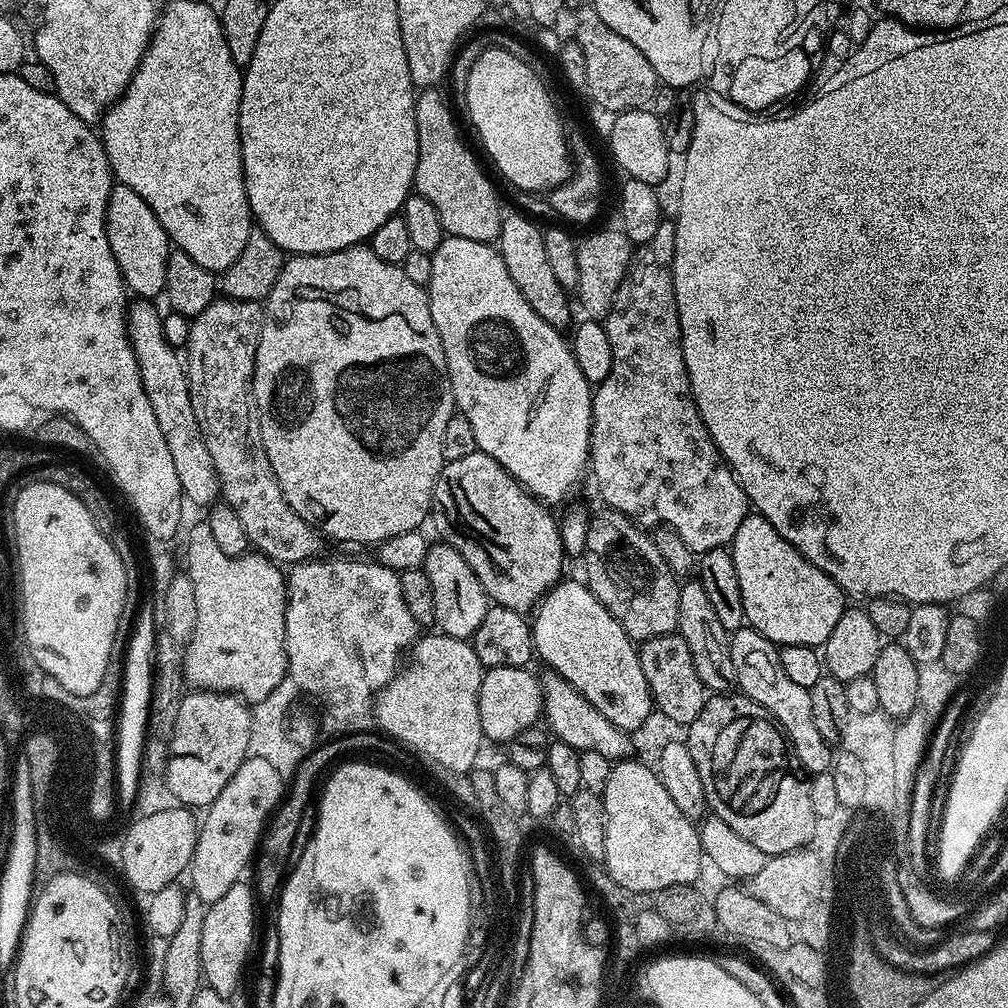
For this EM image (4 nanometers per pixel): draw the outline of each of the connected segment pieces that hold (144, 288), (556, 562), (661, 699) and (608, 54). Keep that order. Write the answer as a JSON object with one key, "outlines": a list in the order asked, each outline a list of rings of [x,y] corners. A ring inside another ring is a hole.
{"outlines":[[[[116,184],[112,190],[112,196],[108,199],[106,210],[106,234],[110,242],[110,250],[114,254],[114,262],[118,262],[118,270],[124,277],[125,285],[140,298],[156,298],[166,289],[166,270],[168,269],[168,254],[170,241],[162,222],[130,190],[130,186]]],[[[478,450],[474,454],[466,454],[466,458],[445,463],[436,480],[436,489],[432,491],[430,520],[440,531],[439,539],[466,558],[492,604],[528,614],[544,599],[545,592],[552,585],[560,583],[560,571],[566,563],[560,525],[557,517],[552,517],[552,512],[549,505],[526,491],[503,466],[494,462],[494,458]]],[[[667,632],[658,638],[643,641],[638,651],[642,674],[646,674],[655,711],[681,726],[692,724],[694,718],[702,714],[706,689],[698,678],[698,670],[694,670],[694,658],[690,658],[690,646],[686,646],[686,638],[676,632]]],[[[590,6],[575,9],[576,34],[574,40],[586,58],[587,91],[597,105],[610,113],[625,112],[631,108],[648,108],[658,87],[654,66],[646,62],[646,54],[638,46],[630,46],[622,34],[614,34]]]]}

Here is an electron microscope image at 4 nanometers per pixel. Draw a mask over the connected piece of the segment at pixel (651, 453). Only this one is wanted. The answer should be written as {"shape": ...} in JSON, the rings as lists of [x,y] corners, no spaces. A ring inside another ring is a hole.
{"shape":[[[661,219],[654,238],[650,242],[639,245],[635,249],[632,263],[628,269],[628,274],[620,283],[618,294],[614,298],[612,308],[607,316],[603,317],[602,323],[606,334],[610,338],[610,354],[612,355],[612,365],[610,374],[601,384],[595,385],[592,394],[592,451],[590,453],[590,480],[596,483],[596,492],[605,500],[607,507],[613,512],[620,512],[628,516],[634,523],[640,525],[645,530],[655,530],[661,526],[672,528],[677,532],[682,542],[695,554],[703,554],[731,545],[734,534],[740,532],[742,522],[750,515],[750,505],[748,495],[744,492],[744,487],[736,480],[736,475],[732,473],[731,466],[724,461],[724,455],[716,448],[716,443],[710,438],[702,418],[698,414],[698,406],[692,397],[692,387],[690,378],[686,370],[686,358],[682,354],[682,330],[680,329],[680,319],[678,318],[678,306],[676,305],[676,295],[674,294],[674,278],[672,277],[672,263],[674,262],[674,242],[676,241],[676,225],[671,219]]]}

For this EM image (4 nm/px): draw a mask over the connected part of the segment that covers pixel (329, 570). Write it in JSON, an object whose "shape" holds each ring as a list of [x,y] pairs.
{"shape":[[[336,556],[333,560],[324,559],[293,564],[286,576],[288,605],[284,615],[284,645],[288,668],[298,686],[314,694],[322,703],[329,704],[338,714],[367,717],[378,693],[394,679],[402,657],[416,643],[418,625],[414,614],[406,610],[400,573],[393,568],[375,558],[351,560],[348,556]]]}

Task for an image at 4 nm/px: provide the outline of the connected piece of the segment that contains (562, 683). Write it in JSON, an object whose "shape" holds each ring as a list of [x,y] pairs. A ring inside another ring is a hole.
{"shape":[[[551,670],[545,671],[545,673],[542,676],[543,719],[546,721],[547,731],[555,739],[566,742],[567,746],[576,748],[579,753],[597,752],[613,762],[627,760],[633,755],[633,737],[629,733],[614,726],[614,722],[610,722],[610,718],[606,718],[606,714],[602,714],[597,708],[590,706],[590,702],[586,702],[586,698],[582,698],[582,694],[578,694],[578,690],[574,690],[574,686],[570,686],[570,682],[566,682],[558,673]]]}

